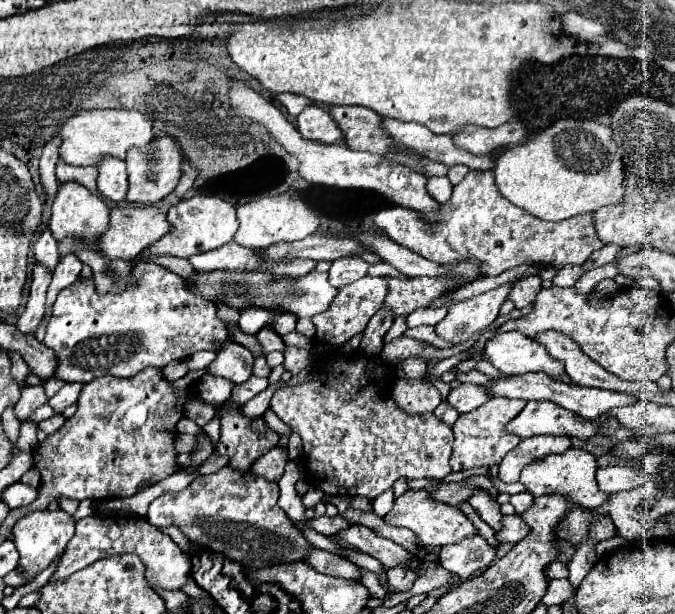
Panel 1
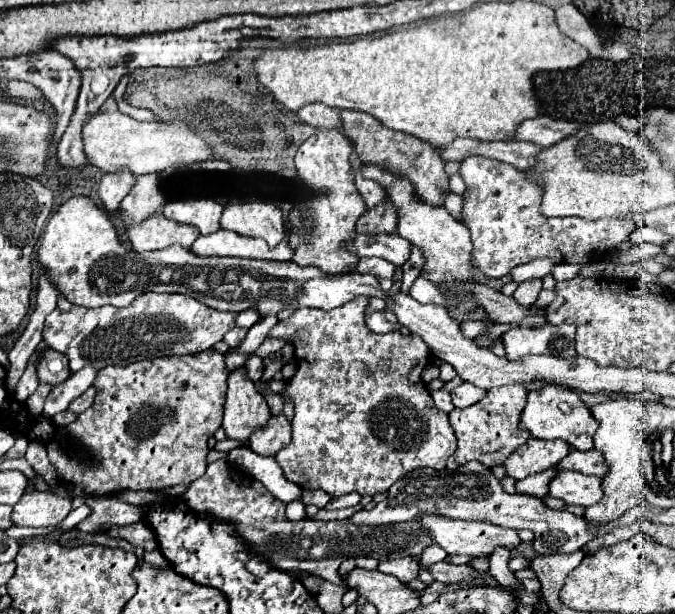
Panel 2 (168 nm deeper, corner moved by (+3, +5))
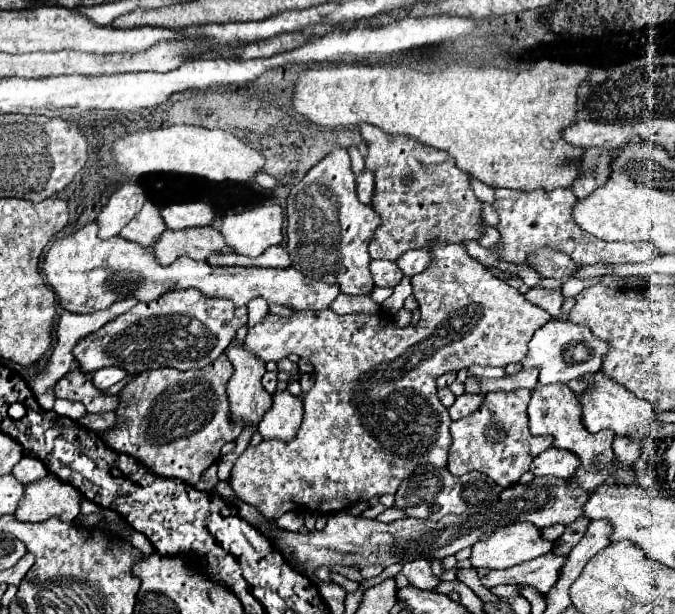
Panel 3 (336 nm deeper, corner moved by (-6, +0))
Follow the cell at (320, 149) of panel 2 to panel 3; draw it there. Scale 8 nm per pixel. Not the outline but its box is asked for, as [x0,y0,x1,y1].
[288,148,380,294]

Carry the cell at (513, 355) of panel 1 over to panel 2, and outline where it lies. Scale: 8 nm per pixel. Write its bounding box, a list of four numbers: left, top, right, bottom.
[501,325,575,361]

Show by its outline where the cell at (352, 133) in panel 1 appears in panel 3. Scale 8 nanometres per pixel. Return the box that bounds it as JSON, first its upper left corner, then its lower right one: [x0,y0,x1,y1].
[358,124,480,260]

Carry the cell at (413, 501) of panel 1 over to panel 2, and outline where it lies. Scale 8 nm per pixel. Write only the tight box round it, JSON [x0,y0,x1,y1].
[421,515,521,557]

